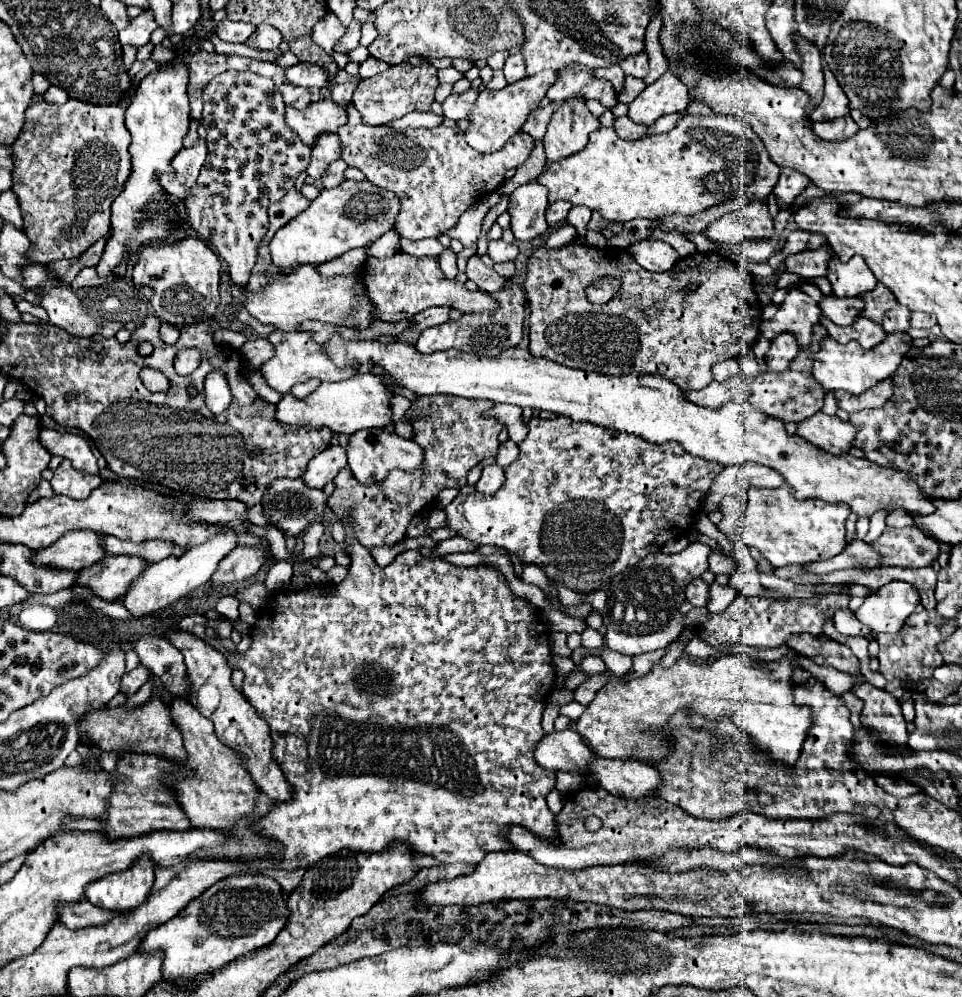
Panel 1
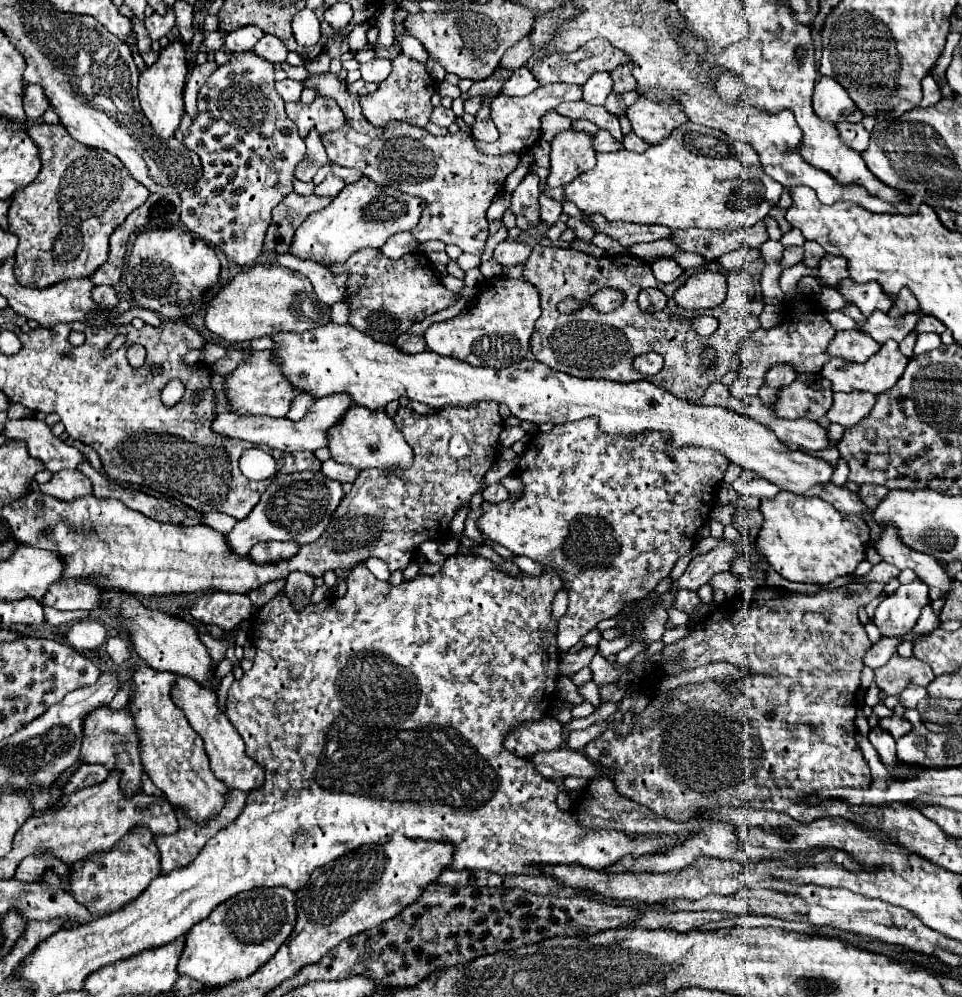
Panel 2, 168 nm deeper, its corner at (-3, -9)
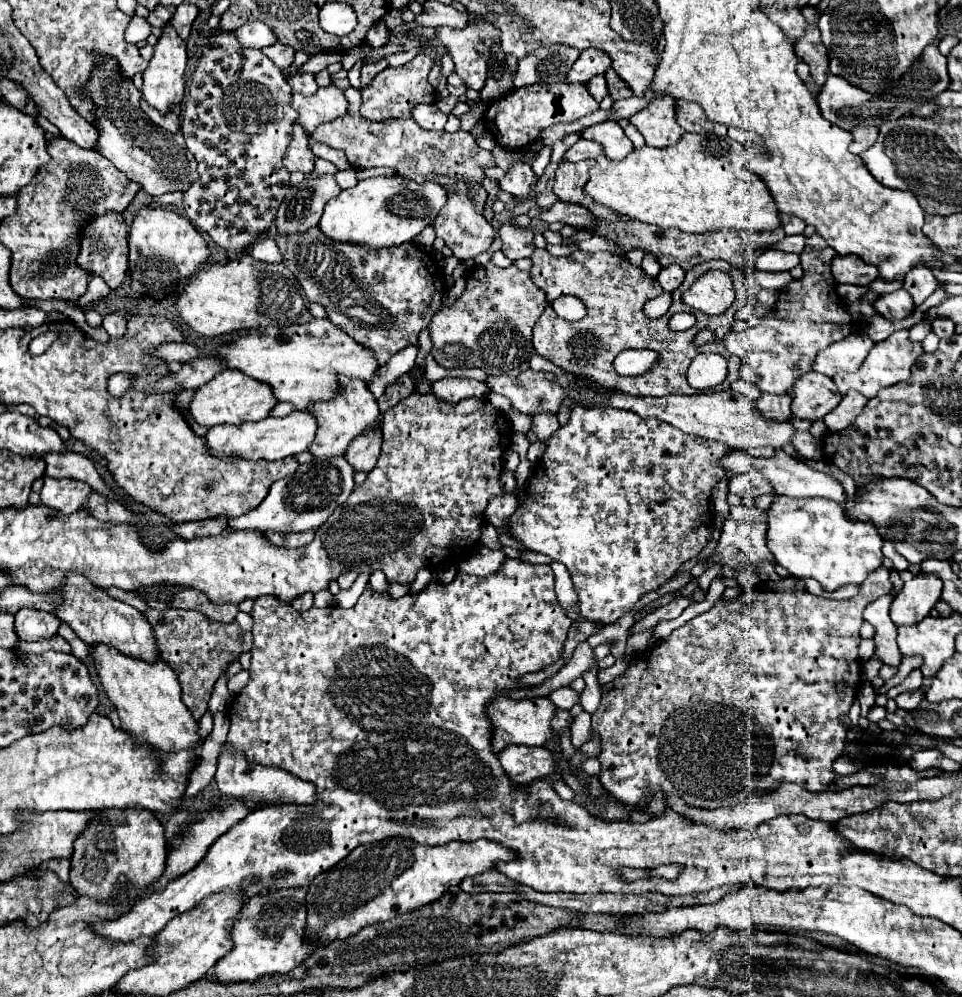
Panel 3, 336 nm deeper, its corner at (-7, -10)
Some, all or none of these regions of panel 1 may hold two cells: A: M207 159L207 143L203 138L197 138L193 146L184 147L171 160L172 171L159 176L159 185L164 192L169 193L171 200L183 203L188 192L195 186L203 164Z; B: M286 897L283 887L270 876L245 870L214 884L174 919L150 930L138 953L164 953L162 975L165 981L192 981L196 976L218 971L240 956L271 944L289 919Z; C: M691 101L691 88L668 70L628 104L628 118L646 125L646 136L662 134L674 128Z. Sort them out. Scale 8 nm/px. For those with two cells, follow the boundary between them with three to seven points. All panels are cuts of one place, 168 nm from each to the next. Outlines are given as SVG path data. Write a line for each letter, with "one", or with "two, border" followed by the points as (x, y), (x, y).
A: one
B: one
C: two, border (681, 113), (666, 113), (658, 117), (647, 127)

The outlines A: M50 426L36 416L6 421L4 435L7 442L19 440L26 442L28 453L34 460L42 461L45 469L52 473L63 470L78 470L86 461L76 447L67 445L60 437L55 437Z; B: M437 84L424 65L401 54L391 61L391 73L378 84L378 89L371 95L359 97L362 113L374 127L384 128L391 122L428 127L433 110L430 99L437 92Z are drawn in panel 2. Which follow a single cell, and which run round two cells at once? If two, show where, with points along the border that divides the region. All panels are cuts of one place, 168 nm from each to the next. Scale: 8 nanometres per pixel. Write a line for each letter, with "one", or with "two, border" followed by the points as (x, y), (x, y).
A: one
B: one

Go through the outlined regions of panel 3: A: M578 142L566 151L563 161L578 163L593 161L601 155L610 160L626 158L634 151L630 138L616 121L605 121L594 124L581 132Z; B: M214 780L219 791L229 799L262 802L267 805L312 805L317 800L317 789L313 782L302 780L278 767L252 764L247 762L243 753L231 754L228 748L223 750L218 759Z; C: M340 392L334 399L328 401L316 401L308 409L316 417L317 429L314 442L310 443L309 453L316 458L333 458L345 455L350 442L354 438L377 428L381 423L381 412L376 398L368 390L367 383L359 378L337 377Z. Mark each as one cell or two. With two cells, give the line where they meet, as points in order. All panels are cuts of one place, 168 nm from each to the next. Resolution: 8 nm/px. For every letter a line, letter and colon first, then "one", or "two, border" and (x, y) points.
A: two, border (581, 138), (595, 141), (601, 147), (603, 154)
B: one
C: one

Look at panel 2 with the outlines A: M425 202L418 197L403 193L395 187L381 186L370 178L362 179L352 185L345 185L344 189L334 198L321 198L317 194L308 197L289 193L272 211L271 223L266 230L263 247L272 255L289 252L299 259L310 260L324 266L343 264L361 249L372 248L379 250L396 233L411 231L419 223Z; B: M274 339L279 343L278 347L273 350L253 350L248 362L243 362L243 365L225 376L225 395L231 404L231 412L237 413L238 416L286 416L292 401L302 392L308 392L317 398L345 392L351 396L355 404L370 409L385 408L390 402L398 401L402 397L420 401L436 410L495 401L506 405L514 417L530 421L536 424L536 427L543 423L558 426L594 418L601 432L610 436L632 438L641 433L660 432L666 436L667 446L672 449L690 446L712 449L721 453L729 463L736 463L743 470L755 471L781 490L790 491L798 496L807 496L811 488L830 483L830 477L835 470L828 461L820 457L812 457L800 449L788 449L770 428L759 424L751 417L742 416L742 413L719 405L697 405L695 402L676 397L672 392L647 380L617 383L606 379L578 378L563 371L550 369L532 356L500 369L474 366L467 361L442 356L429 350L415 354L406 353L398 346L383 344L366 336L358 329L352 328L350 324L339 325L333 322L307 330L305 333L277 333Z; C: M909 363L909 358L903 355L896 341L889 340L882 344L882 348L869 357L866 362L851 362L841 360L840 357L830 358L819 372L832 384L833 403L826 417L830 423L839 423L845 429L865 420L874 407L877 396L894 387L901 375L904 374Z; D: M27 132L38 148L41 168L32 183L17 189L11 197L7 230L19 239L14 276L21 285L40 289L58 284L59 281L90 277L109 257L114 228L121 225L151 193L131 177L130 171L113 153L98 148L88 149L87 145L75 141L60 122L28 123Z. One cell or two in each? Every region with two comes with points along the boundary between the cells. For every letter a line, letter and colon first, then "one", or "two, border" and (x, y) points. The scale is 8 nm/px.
A: two, border (332, 198), (326, 206), (312, 212), (295, 229), (289, 244), (289, 251)
B: two, border (273, 349), (282, 372), (302, 391)
C: two, border (833, 392), (864, 390), (877, 395)
D: one

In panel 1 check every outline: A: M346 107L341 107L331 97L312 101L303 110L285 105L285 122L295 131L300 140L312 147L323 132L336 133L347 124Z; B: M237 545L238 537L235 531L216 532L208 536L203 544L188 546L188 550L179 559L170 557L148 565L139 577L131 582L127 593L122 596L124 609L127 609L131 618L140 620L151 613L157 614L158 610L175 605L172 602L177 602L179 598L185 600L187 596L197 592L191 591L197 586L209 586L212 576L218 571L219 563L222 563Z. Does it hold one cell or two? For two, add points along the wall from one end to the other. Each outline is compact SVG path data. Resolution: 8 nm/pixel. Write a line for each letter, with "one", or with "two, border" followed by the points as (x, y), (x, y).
A: one
B: one

